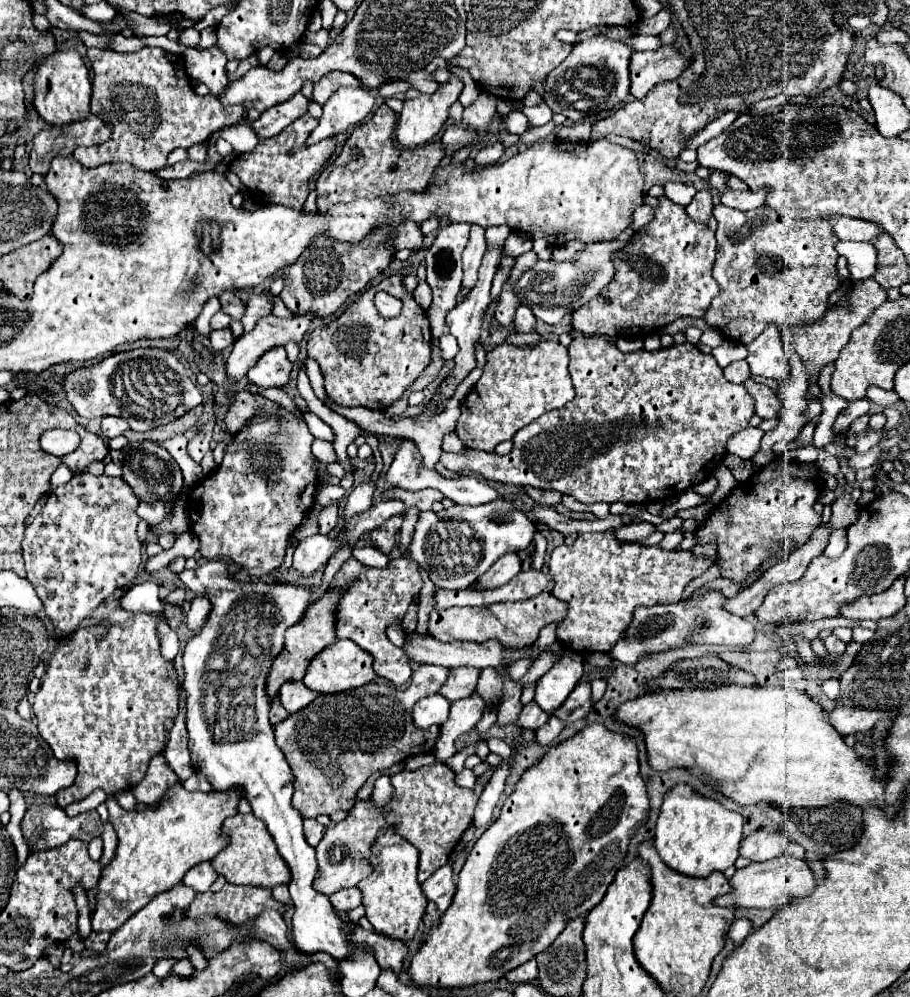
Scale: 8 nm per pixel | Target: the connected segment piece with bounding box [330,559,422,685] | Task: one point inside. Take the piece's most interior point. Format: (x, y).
(375, 597)

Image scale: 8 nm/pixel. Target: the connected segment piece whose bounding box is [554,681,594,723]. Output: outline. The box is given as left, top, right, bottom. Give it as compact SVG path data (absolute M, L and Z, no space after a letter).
M580 681L576 689L570 693L570 697L554 711L556 717L560 717L566 723L574 723L578 719L584 719L592 711L592 689L588 681Z

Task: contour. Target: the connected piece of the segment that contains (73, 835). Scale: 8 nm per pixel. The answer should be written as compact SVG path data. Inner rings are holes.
M32 805L22 819L22 833L34 833L34 829L46 829L44 849L54 849L70 839L90 841L100 835L102 819L96 811L86 811L76 817L60 813L54 805Z

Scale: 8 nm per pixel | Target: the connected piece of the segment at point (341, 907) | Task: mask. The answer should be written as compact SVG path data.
M348 887L348 889L340 889L336 893L330 895L330 903L334 905L334 909L338 911L348 911L352 907L358 907L362 903L362 895L358 887Z

